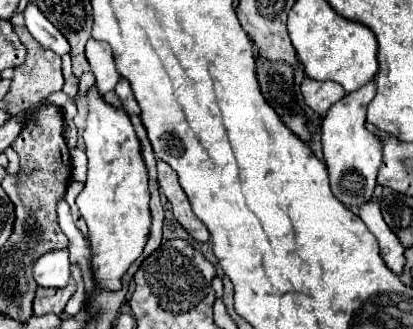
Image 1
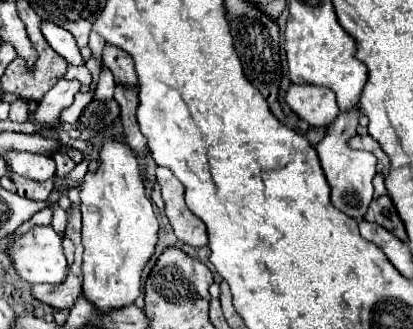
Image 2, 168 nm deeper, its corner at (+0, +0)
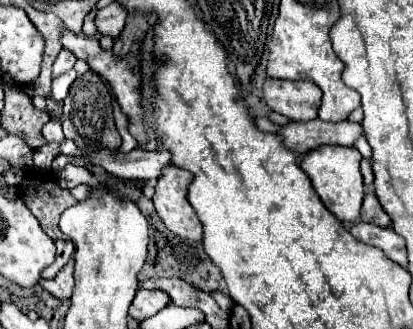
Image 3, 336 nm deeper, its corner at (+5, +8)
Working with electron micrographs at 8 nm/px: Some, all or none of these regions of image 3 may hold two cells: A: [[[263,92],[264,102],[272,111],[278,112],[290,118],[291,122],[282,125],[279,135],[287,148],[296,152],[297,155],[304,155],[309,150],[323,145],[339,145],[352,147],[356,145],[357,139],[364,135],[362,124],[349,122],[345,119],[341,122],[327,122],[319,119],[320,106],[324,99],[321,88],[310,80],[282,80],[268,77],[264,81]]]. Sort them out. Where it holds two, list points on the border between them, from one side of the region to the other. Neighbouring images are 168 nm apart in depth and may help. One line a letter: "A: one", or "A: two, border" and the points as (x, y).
A: two, border (318, 117), (306, 121), (291, 121)

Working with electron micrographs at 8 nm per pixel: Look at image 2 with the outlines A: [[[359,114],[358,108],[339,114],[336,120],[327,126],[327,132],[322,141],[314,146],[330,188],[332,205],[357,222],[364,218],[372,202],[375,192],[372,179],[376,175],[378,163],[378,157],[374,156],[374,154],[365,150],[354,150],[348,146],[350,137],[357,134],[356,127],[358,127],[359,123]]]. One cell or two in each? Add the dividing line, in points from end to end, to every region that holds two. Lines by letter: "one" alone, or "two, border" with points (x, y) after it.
A: one

